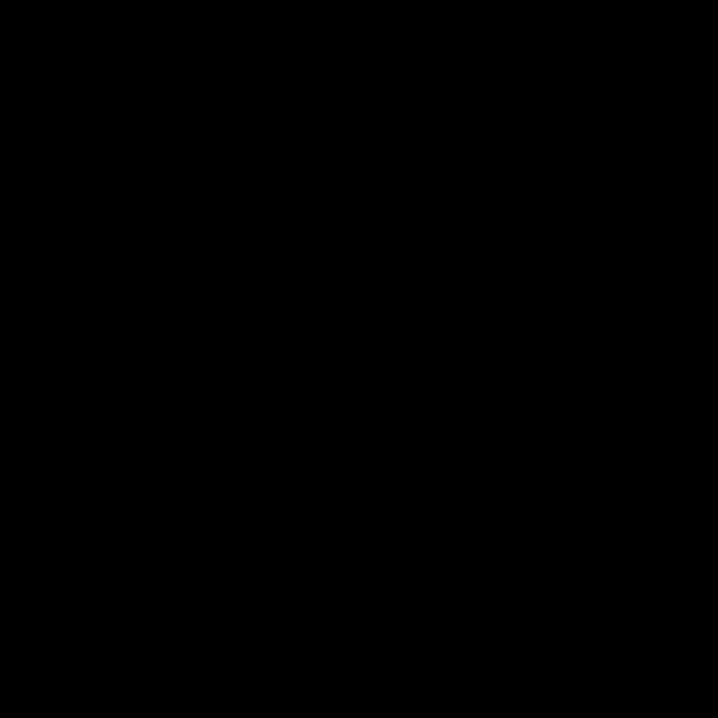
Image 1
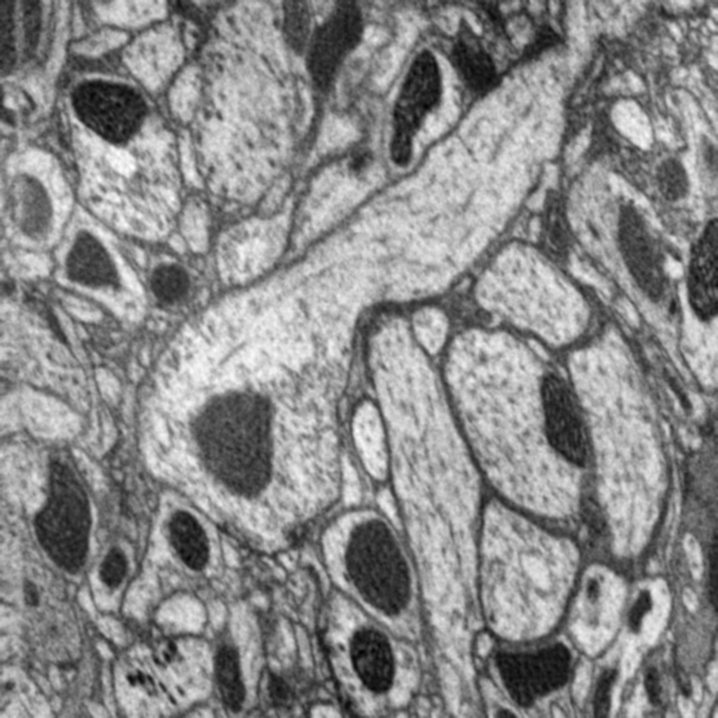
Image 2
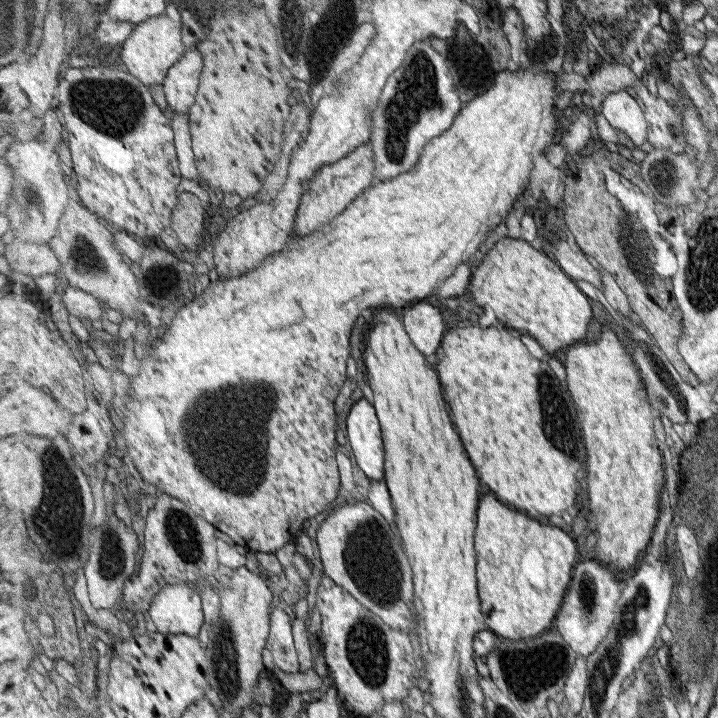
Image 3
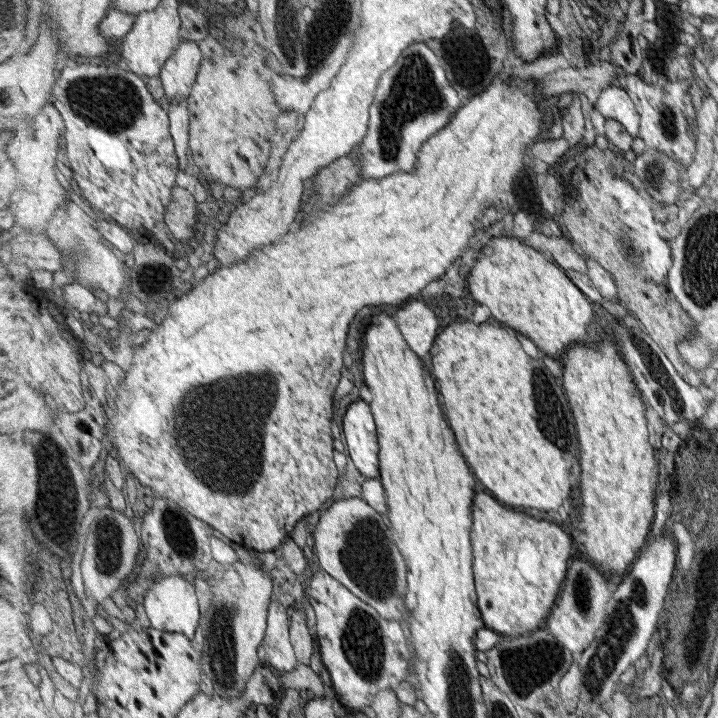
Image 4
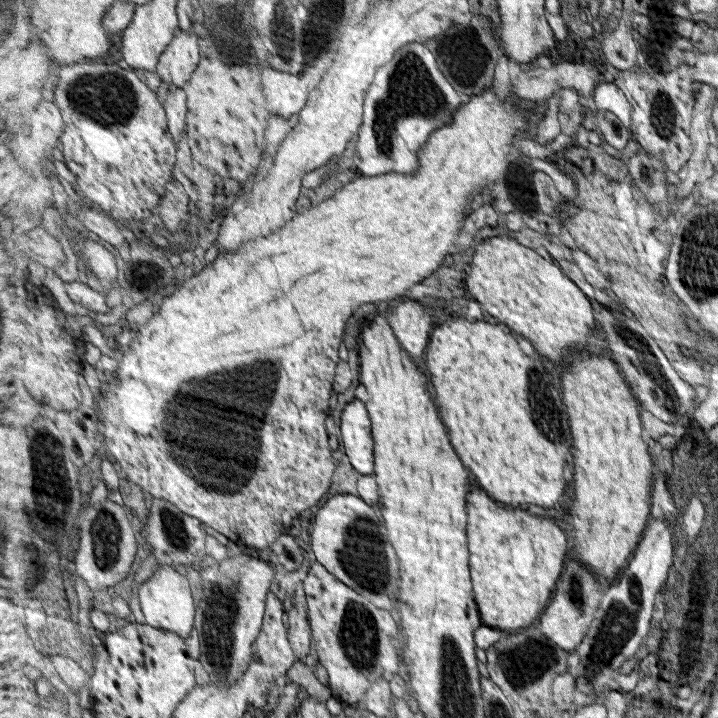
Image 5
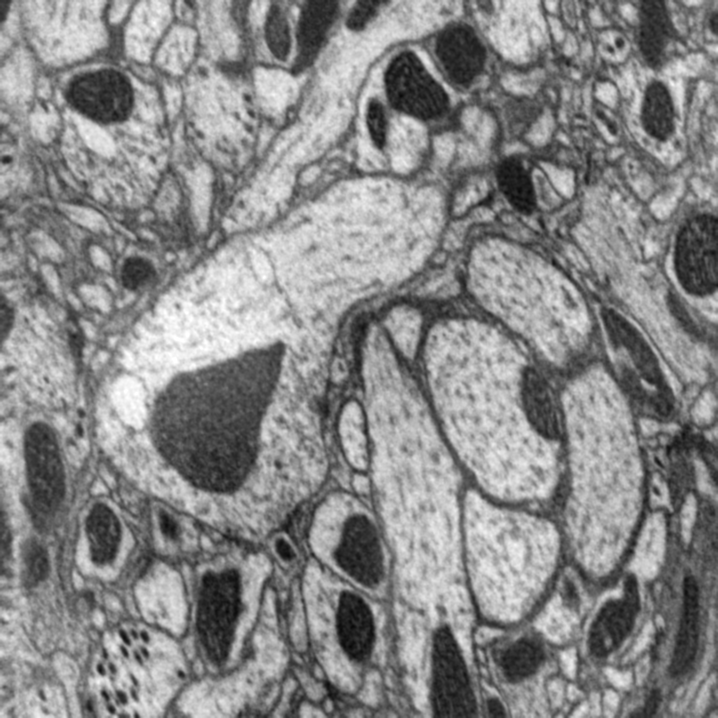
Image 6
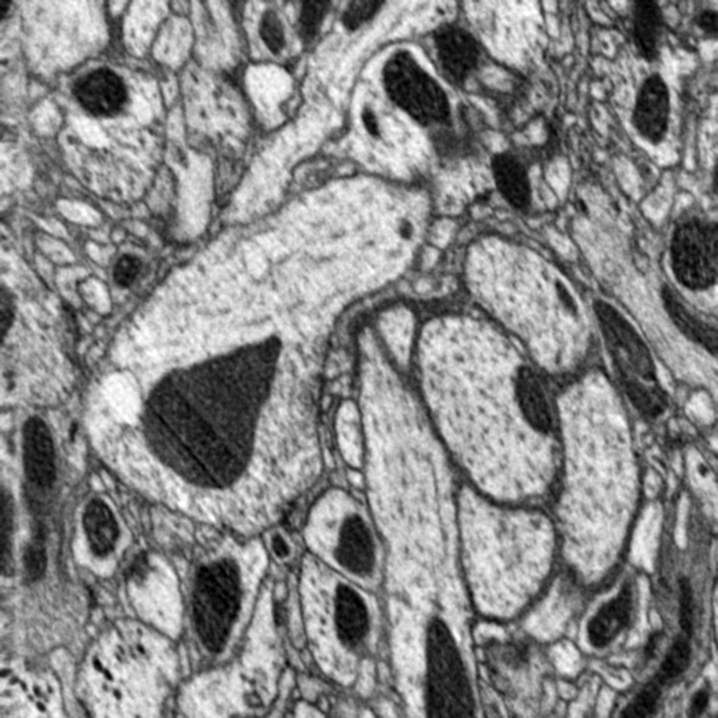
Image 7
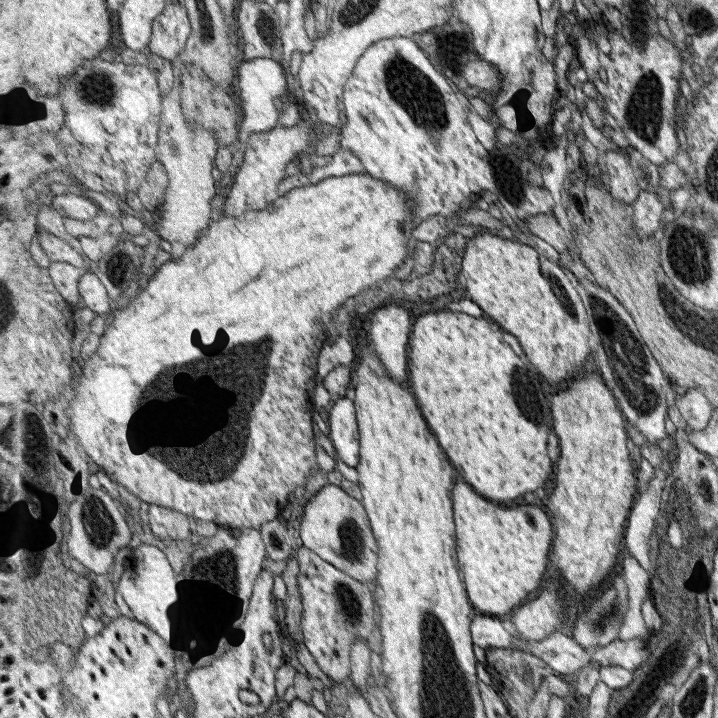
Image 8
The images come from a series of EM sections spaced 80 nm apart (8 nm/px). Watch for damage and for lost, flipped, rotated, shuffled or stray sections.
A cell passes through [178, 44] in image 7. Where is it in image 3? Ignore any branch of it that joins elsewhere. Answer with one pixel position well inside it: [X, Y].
[183, 82]

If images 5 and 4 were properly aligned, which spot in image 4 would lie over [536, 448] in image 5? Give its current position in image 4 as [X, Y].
[536, 448]

